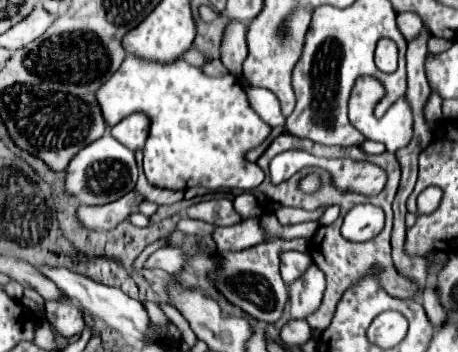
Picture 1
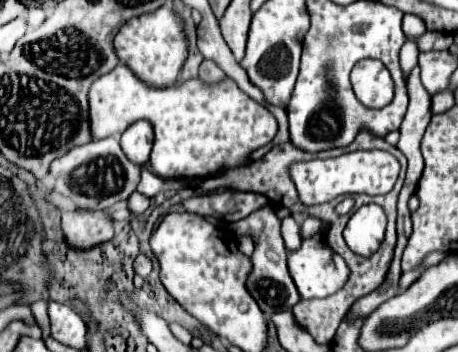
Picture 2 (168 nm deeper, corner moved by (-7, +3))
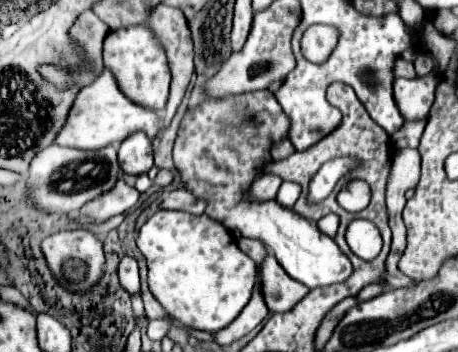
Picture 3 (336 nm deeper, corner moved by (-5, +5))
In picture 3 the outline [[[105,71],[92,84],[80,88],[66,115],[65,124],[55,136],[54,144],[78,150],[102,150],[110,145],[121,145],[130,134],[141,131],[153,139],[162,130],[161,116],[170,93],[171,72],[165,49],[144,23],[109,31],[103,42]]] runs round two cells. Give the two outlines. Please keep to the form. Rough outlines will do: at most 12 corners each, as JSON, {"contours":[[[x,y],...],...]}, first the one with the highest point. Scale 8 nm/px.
{"contours":[[[144,23],[109,31],[104,67],[134,104],[161,114],[171,72]],[[105,69],[74,96],[54,144],[78,150],[153,139],[160,114]]]}

